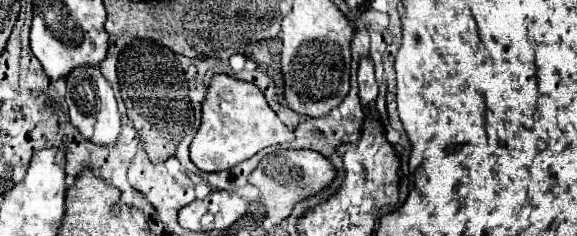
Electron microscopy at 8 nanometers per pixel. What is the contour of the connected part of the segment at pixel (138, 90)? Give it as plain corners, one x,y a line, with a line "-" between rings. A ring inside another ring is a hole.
154,39
130,41
118,59
120,93
126,103
128,119
134,123
148,157
162,163
176,153
176,147
188,133
196,133
200,125
200,103
204,89
190,89
186,73
176,53

